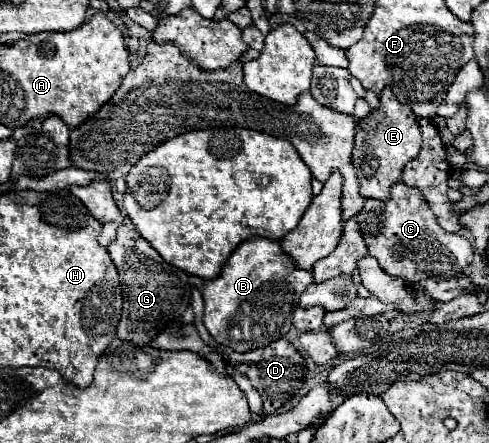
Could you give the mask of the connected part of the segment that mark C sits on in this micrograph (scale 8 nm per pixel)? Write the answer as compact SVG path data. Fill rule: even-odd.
M403 183L393 185L389 201L375 203L375 199L367 199L361 215L355 219L361 223L361 231L365 231L369 255L375 257L379 267L391 277L401 277L409 283L425 279L457 279L473 261L471 241L465 235L443 231L437 219L433 219L433 211L429 211L425 199L421 199L421 193Z

